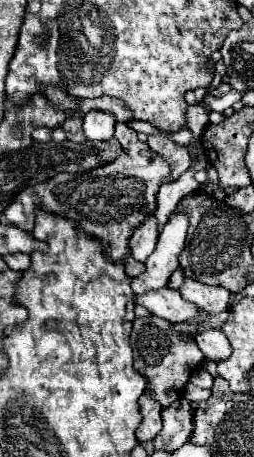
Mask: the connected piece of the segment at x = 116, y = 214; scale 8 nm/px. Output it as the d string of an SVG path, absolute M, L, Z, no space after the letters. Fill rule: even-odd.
M117 122L114 137L122 144L122 154L112 164L78 174L56 174L34 188L20 192L16 202L22 206L24 222L16 226L30 232L34 226L34 210L44 208L78 222L86 234L108 242L110 258L122 262L128 252L128 238L132 236L136 224L142 224L156 210L156 192L160 182L170 172L164 160L152 152L146 142L140 142L137 132L128 124Z

